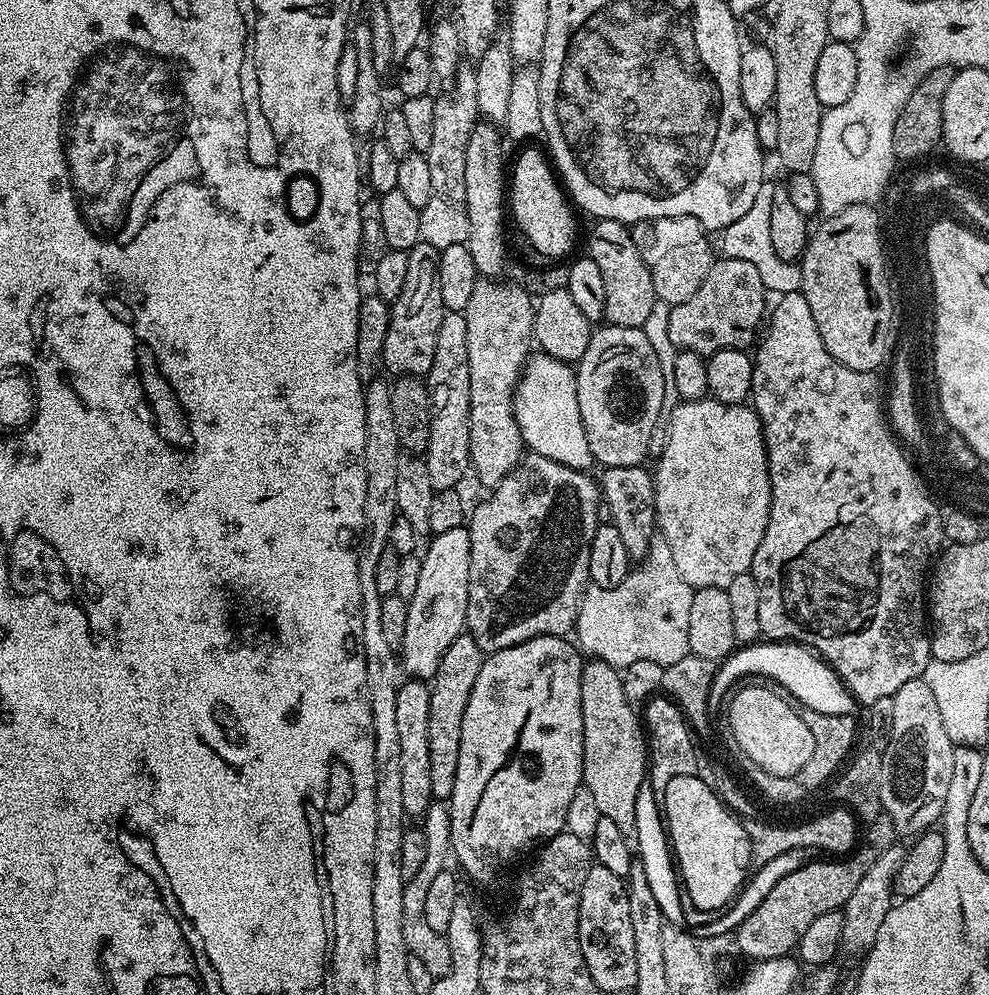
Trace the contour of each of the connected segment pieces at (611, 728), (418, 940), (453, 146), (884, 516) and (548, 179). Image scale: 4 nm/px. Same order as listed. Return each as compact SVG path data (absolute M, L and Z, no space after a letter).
M589 659L582 670L584 727L583 787L594 794L601 816L611 818L626 834L636 830L638 790L646 778L646 729L637 709L622 690L620 672L606 662Z
M434 802L428 807L428 812L422 818L422 827L426 834L426 862L418 869L418 874L404 882L402 894L402 934L406 937L408 955L419 958L426 970L435 978L450 970L450 946L443 932L434 930L426 922L426 894L433 879L439 872L445 871L447 860L450 860L452 835L450 834L449 805L444 802Z
M461 63L456 71L454 83L451 85L452 96L446 97L445 100L436 100L434 126L430 129L430 150L426 154L430 162L433 193L453 202L463 201L466 194L466 145L470 142L474 126L481 119L476 97L476 70L471 63L467 63Z
M803 292L786 293L776 301L778 302L773 308L771 305L762 339L754 352L750 397L751 407L755 408L764 431L772 495L766 534L762 534L762 542L758 542L758 551L754 553L754 562L750 569L752 577L758 582L760 634L772 642L795 642L811 648L840 675L840 679L861 705L870 706L878 702L878 698L892 697L898 686L905 682L921 679L928 661L932 659L932 642L926 627L926 573L929 571L930 561L945 543L940 506L920 492L915 477L908 471L912 460L889 427L885 409L886 396L882 390L880 393L879 375L876 372L850 370L833 358L822 342L822 334L818 334L818 326L814 326L814 314L810 314L810 306Z
M536 146L525 147L528 149L510 168L510 216L516 219L521 234L538 255L564 258L576 244L576 220L572 217L574 208L549 157L532 147Z

